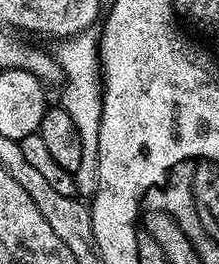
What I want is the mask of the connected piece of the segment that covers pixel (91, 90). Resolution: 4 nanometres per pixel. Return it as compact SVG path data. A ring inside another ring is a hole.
M93 31L81 32L79 36L71 36L57 45L56 55L60 66L66 71L66 83L60 89L60 106L76 122L76 130L80 130L80 143L84 146L84 154L80 161L80 170L74 173L76 190L82 198L93 198L98 189L98 143L100 142L100 118L102 117L102 61L100 44Z

